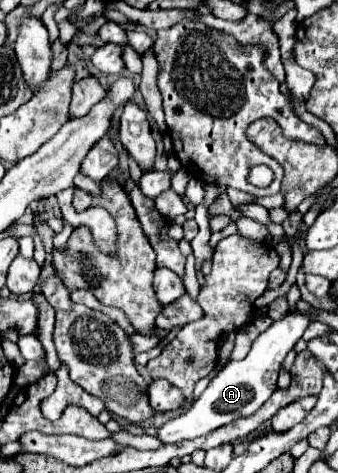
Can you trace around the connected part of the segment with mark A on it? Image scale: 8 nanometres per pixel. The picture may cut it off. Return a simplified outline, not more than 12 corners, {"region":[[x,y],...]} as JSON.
{"region":[[289,311],[249,355],[229,361],[193,405],[157,431],[161,443],[207,435],[255,413],[311,311]]}

